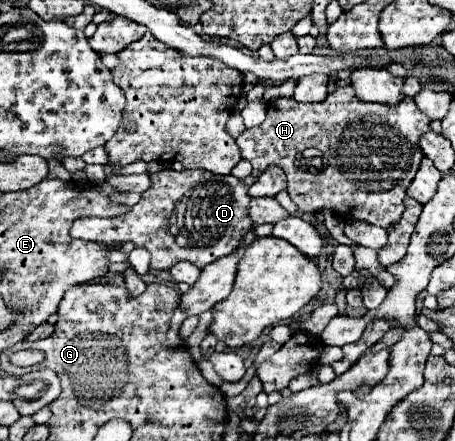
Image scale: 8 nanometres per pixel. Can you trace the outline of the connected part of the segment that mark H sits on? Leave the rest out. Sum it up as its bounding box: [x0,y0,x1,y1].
[236,85,430,229]

